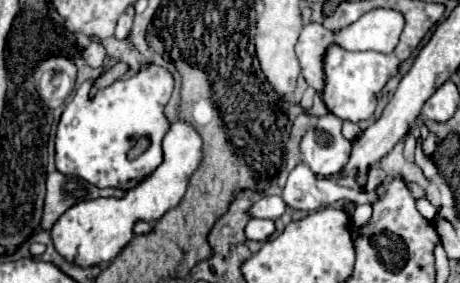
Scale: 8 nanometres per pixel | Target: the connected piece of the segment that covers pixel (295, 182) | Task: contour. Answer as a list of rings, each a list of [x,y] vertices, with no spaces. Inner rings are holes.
[[[298,164],[282,192],[282,200],[300,212],[314,212],[318,208],[326,208],[336,200],[346,198],[352,202],[360,202],[360,194],[338,186],[330,178],[318,178],[306,164]]]

